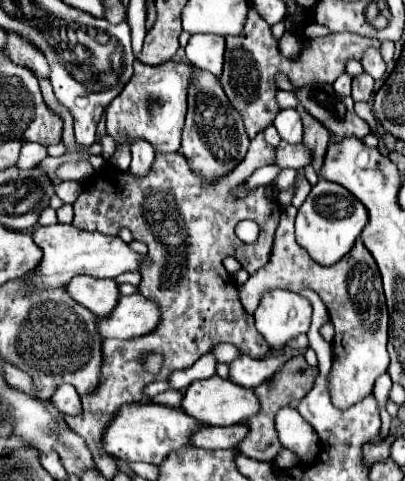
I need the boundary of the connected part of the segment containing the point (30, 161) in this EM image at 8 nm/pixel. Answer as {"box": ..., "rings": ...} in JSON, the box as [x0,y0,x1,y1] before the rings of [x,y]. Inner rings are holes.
{"box":[16,143,46,169],"rings":[[[24,143],[16,167],[18,167],[18,169],[32,169],[32,167],[36,167],[44,157],[46,157],[46,147],[42,147],[42,145],[38,145],[38,143]]]}

